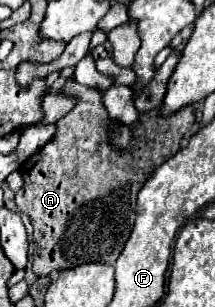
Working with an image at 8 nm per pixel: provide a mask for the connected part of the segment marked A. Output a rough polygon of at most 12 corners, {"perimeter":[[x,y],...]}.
{"perimeter":[[102,92],[20,166],[32,270],[114,264],[138,190],[180,150],[194,106],[140,114],[120,154]]}

